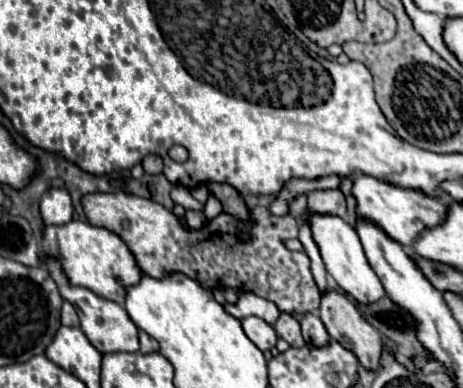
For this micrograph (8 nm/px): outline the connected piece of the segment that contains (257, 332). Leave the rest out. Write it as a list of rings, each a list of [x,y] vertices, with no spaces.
[[[247,316],[241,320],[243,324],[243,332],[247,334],[247,338],[257,344],[263,352],[271,350],[277,342],[277,334],[273,330],[273,326],[269,326],[265,320],[259,320],[257,316]]]

